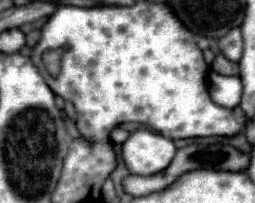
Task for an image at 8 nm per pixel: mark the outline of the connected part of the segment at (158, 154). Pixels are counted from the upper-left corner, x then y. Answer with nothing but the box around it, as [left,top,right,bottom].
[121,128,175,176]

